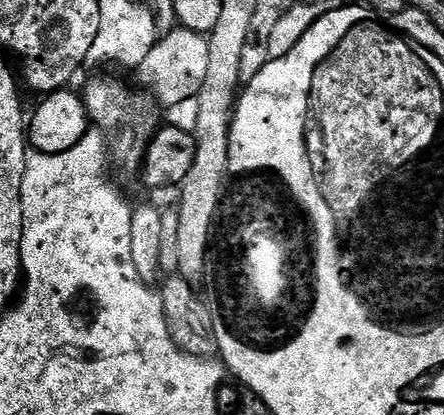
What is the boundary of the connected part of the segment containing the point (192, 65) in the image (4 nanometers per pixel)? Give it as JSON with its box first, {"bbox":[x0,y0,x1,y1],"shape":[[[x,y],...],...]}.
{"bbox":[137,27,210,107],"shape":[[[175,27],[175,30],[158,38],[155,46],[147,53],[147,57],[137,68],[140,81],[151,91],[149,92],[158,104],[165,104],[169,107],[194,100],[203,87],[204,78],[207,77],[208,58],[210,47],[208,38],[198,31],[187,30],[182,27]]]}

